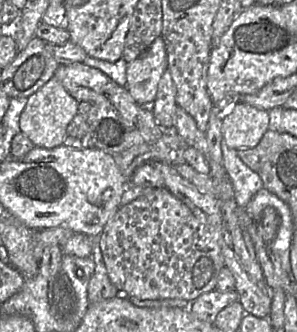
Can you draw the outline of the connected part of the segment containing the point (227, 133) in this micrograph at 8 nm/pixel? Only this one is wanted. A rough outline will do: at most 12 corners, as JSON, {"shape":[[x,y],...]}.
{"shape":[[244,102],[222,115],[229,148],[253,148],[269,112]]}

